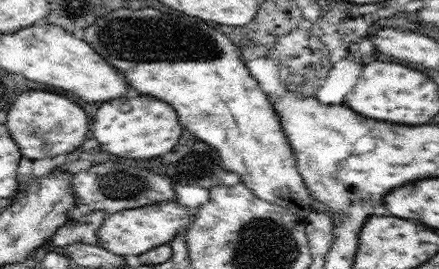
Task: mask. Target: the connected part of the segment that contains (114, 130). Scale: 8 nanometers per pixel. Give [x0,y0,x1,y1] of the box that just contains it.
[93,93,183,159]

